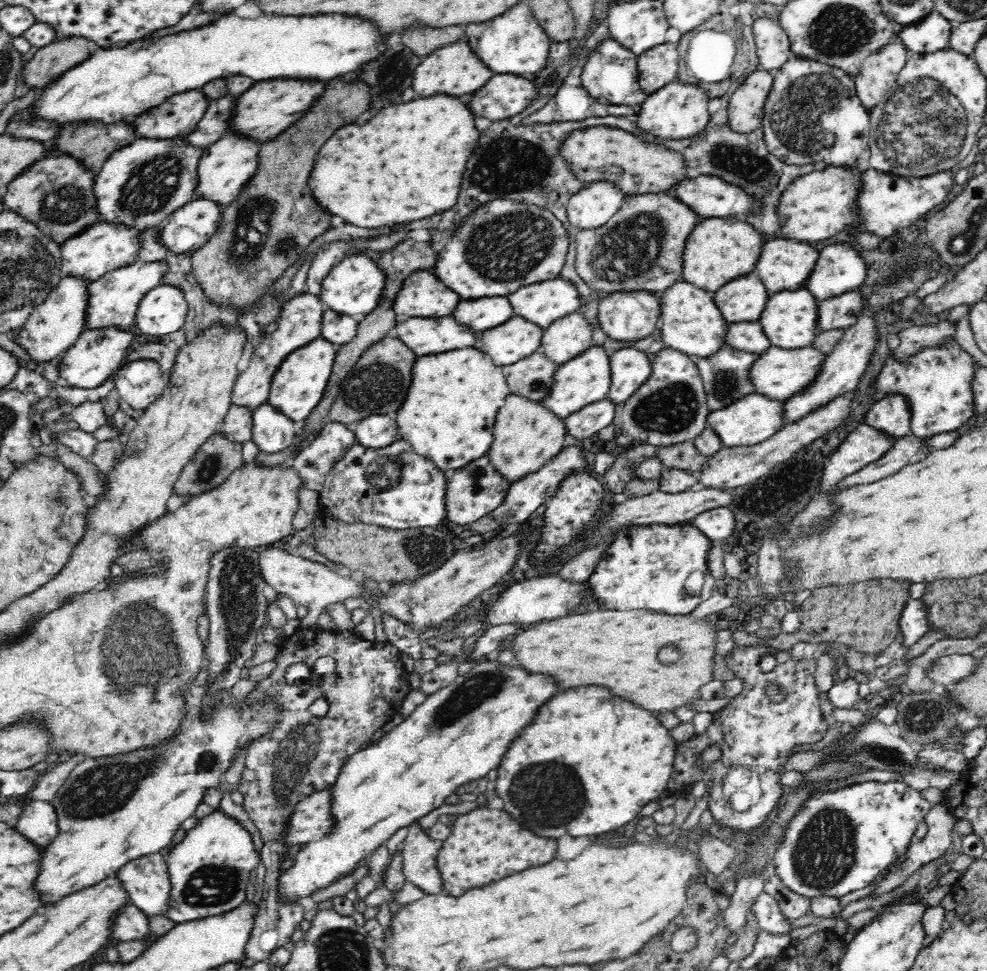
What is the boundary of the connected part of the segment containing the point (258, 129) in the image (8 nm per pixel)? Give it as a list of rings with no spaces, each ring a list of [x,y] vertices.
[[[271,78],[255,82],[246,92],[237,96],[232,115],[234,130],[256,139],[260,144],[271,140],[304,118],[304,114],[324,97],[327,82],[322,79]]]

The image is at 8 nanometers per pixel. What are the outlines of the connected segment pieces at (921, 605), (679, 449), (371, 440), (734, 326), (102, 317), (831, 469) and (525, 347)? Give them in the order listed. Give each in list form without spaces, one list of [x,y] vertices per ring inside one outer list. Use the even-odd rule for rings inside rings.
[[[911,598],[903,610],[900,619],[903,649],[913,646],[928,631],[933,631],[929,619],[928,605],[921,599]]]
[[[684,441],[675,445],[660,448],[656,457],[662,459],[663,465],[672,469],[685,470],[698,475],[704,466],[711,461],[710,455],[705,455],[694,445],[693,441]]]
[[[370,416],[358,422],[355,433],[362,446],[384,448],[398,438],[398,424],[390,416]]]
[[[760,321],[730,323],[727,345],[746,352],[760,353],[770,350],[772,343]]]
[[[166,259],[153,260],[152,262],[134,261],[123,268],[108,272],[100,279],[92,280],[88,286],[91,297],[90,304],[88,304],[86,328],[116,326],[129,329],[130,325],[135,322],[140,300],[144,294],[161,285],[163,277],[168,275],[171,270],[168,266],[170,266],[170,261]]]
[[[862,424],[854,428],[844,442],[824,460],[822,483],[816,491],[831,489],[840,479],[880,460],[900,440],[880,427]]]
[[[515,314],[508,322],[484,330],[478,350],[486,352],[496,366],[516,364],[543,346],[544,330],[543,326]]]

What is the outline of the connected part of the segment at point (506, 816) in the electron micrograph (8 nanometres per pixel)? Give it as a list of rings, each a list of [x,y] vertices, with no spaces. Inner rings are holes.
[[[483,806],[458,816],[452,824],[452,836],[440,843],[438,869],[448,895],[462,896],[472,888],[488,886],[532,866],[542,866],[554,860],[558,852],[556,838],[536,836],[526,830],[508,811]]]

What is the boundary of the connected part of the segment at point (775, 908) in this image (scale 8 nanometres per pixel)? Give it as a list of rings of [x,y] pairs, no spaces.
[[[762,893],[752,908],[758,915],[760,928],[773,936],[788,936],[792,930],[792,919],[784,916],[780,904],[772,896]]]

